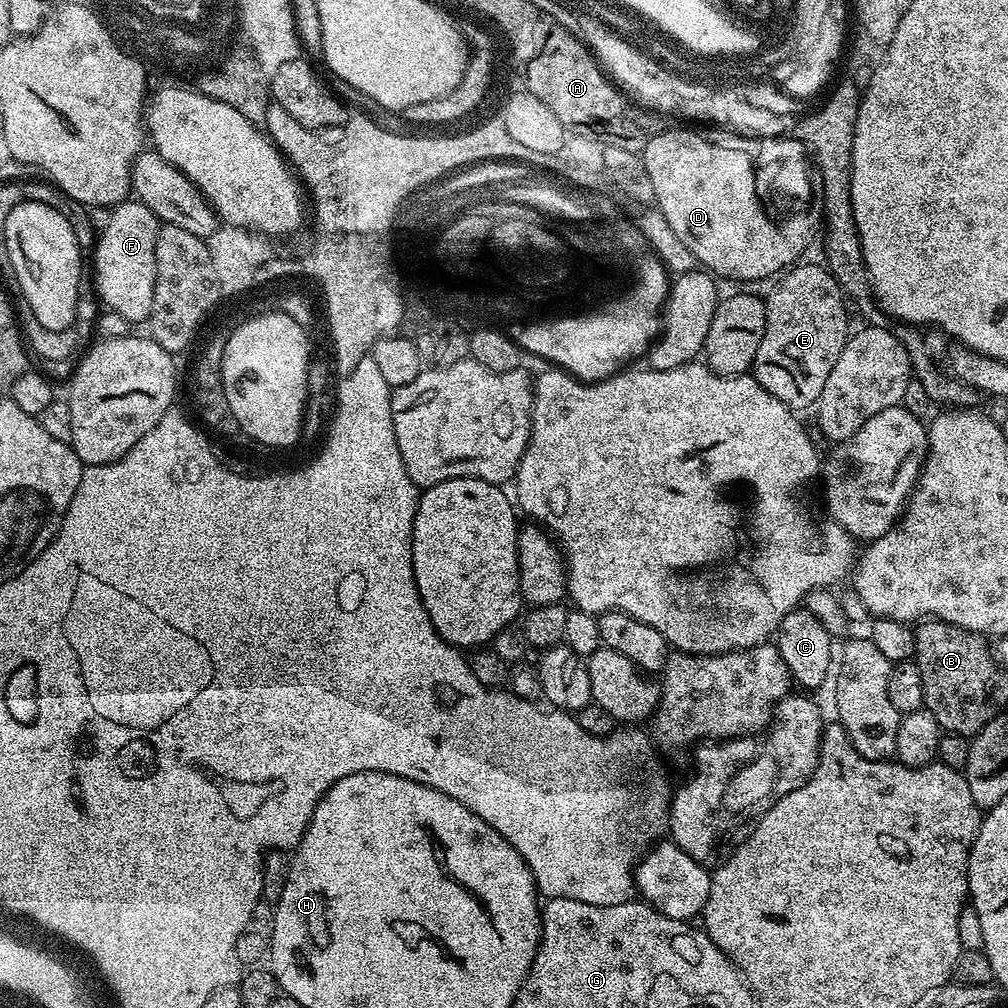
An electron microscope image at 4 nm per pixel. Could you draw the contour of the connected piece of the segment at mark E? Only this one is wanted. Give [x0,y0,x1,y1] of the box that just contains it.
[754,263,850,409]

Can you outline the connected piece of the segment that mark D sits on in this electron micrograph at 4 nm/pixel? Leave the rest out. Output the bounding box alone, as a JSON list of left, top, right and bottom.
[642,126,814,280]

